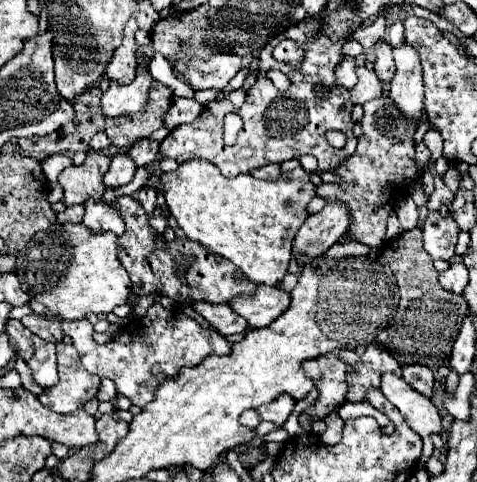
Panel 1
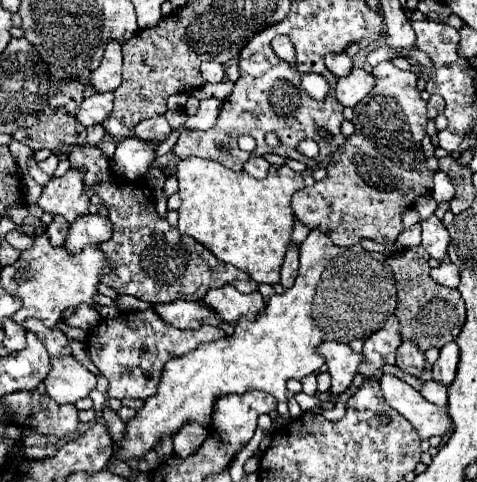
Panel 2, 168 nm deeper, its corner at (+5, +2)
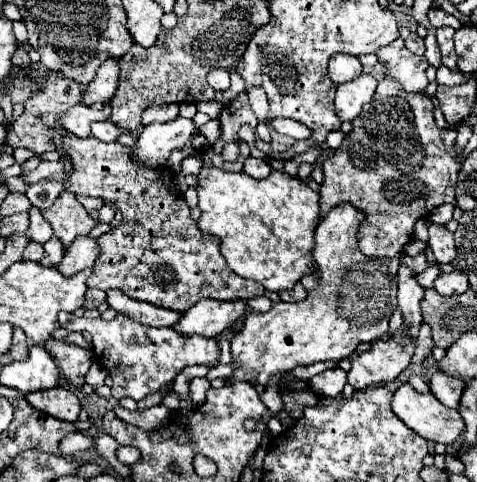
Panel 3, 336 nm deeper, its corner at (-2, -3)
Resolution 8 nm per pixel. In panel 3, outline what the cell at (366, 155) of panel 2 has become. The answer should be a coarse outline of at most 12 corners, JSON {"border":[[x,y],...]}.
{"border":[[381,79],[323,161],[319,221],[363,213],[367,257],[401,255],[455,203],[457,133]]}

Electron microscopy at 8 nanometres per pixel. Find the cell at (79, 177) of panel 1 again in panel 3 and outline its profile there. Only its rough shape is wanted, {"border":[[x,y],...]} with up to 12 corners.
{"border":[[63,189],[41,215],[53,233],[71,245],[77,235],[87,235],[95,221]]}

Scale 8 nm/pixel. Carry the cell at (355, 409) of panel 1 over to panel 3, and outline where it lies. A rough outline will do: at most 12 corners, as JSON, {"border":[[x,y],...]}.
{"border":[[289,391],[283,395],[285,411],[295,419],[303,409],[315,407],[317,397],[307,391]]}

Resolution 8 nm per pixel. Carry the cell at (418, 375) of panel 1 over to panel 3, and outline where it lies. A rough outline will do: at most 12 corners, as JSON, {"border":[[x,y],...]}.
{"border":[[421,325],[417,347],[411,357],[421,365],[433,351],[431,327]]}

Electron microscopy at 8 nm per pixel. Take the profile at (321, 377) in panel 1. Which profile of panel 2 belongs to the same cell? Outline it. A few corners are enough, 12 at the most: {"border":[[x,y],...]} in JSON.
{"border":[[324,342],[320,354],[334,396],[352,384],[362,354],[344,342]]}

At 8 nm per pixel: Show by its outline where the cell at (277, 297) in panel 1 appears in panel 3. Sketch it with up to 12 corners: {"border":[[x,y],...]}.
{"border":[[203,299],[175,331],[217,337],[245,313],[247,301]]}

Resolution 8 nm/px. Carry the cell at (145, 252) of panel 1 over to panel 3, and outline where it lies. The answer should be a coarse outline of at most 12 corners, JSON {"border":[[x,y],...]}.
{"border":[[67,135],[65,189],[107,199],[87,287],[181,313],[265,295],[227,269],[169,169]]}

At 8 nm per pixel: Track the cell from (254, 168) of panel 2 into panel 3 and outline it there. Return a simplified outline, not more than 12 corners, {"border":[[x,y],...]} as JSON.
{"border":[[249,157],[245,161],[247,175],[265,179],[271,173],[265,161]]}

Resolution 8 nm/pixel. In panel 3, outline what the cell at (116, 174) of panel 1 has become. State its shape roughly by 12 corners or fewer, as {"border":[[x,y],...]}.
{"border":[[191,119],[143,127],[131,155],[145,169],[163,169],[199,127]]}

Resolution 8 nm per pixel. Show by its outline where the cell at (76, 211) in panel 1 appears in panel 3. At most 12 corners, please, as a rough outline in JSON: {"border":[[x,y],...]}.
{"border":[[51,237],[43,247],[43,265],[59,265],[63,259],[61,239]]}

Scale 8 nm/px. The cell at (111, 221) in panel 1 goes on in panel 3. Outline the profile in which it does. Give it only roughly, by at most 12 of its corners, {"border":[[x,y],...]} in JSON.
{"border":[[91,235],[77,237],[59,263],[63,275],[93,267],[99,243]]}

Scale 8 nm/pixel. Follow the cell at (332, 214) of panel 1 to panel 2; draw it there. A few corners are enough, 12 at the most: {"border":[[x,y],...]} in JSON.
{"border":[[294,244],[288,248],[282,264],[280,286],[292,288],[296,280],[296,250]]}

